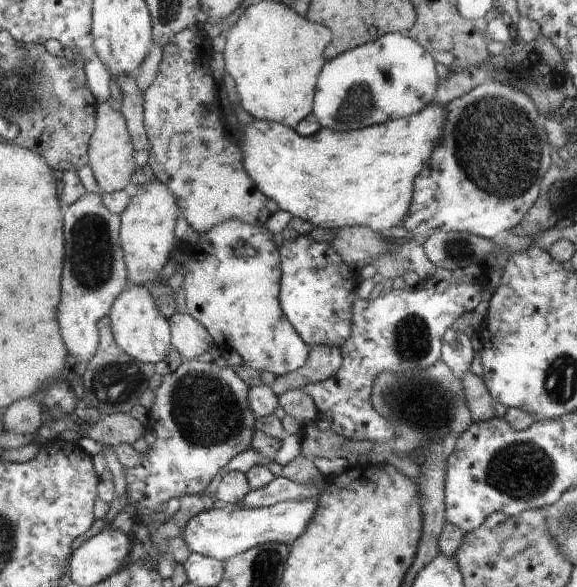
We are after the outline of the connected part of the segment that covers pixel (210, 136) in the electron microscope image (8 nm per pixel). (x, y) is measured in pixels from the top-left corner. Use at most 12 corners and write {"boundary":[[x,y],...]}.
{"boundary":[[201,24],[144,93],[156,181],[199,234],[279,207],[222,123]]}

